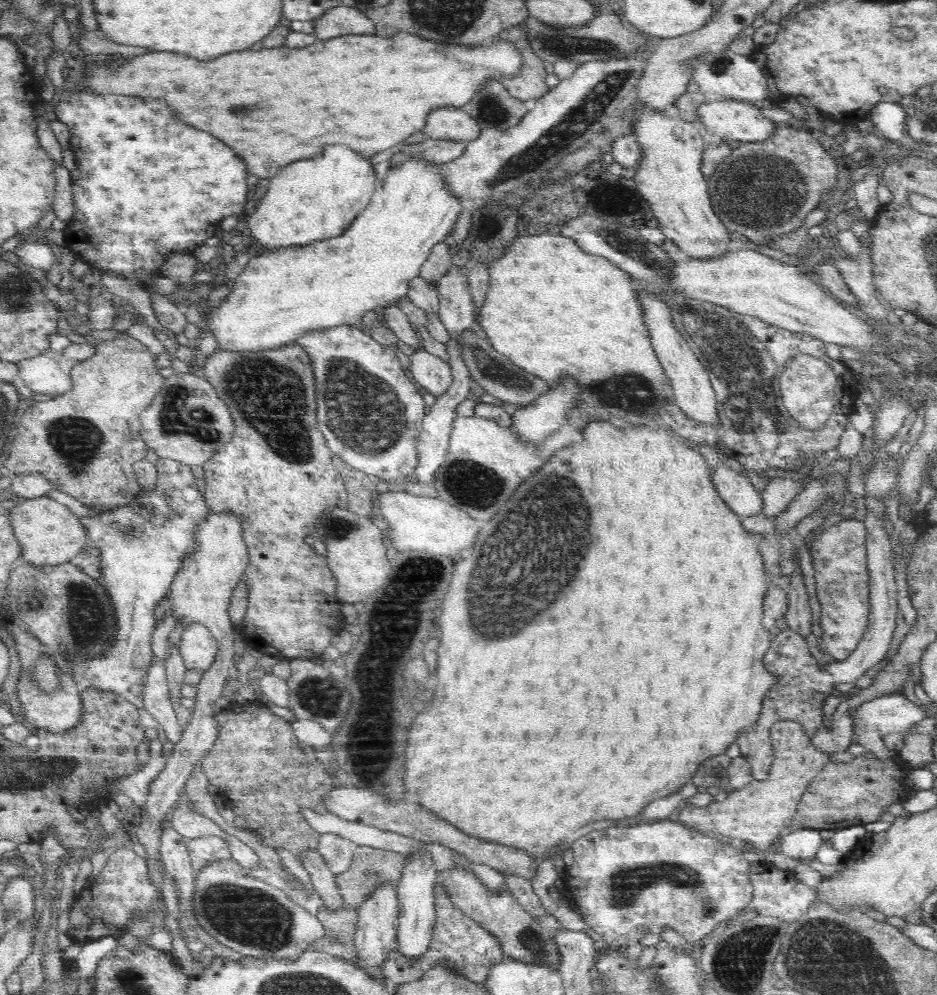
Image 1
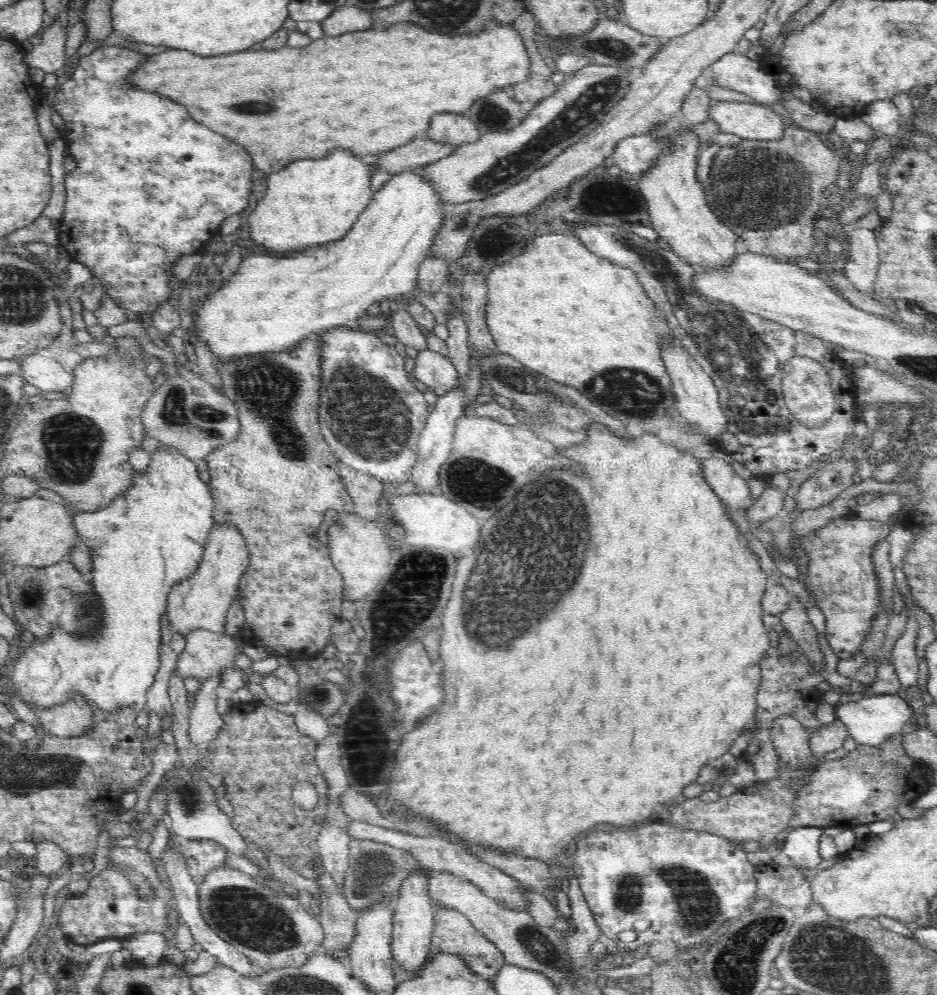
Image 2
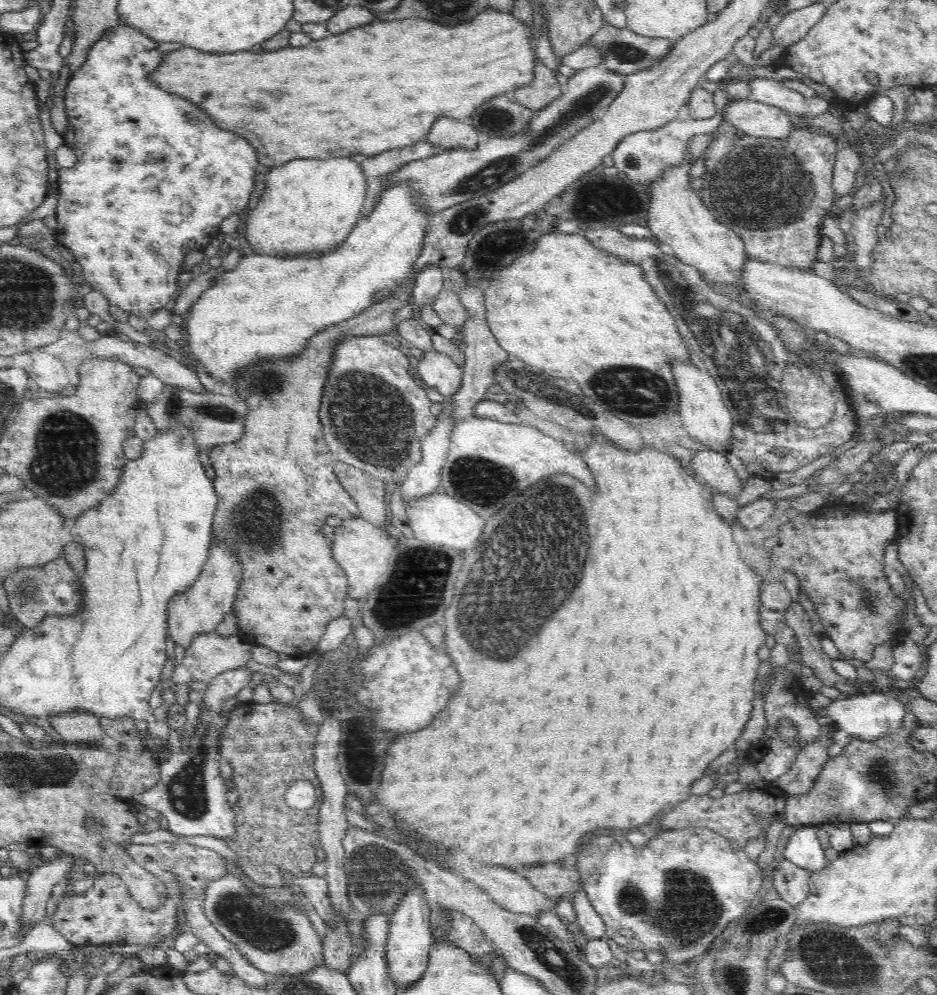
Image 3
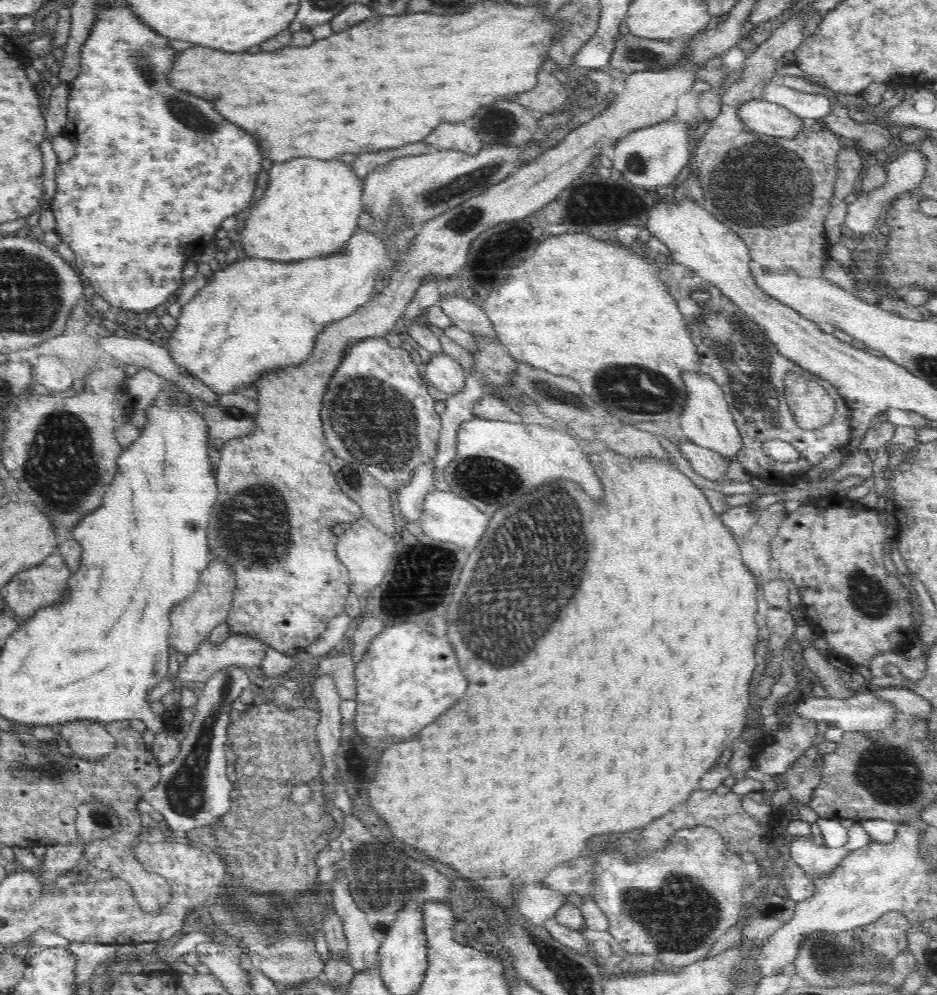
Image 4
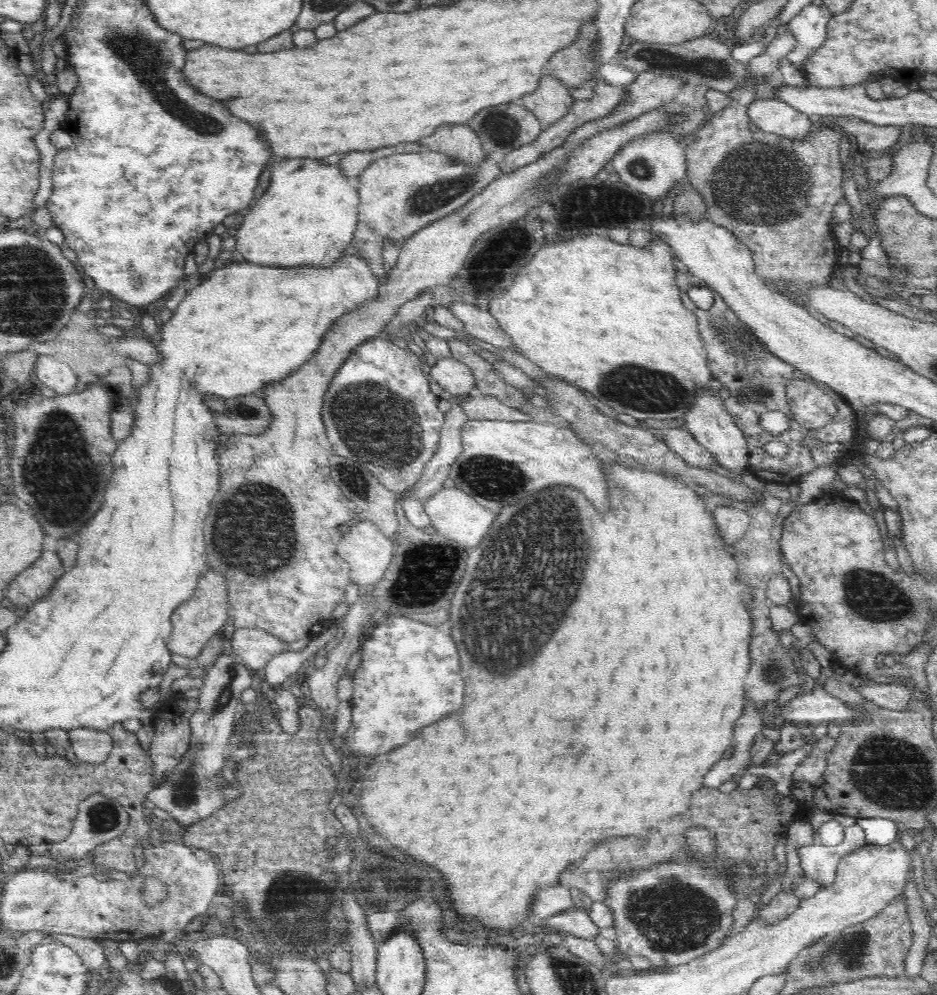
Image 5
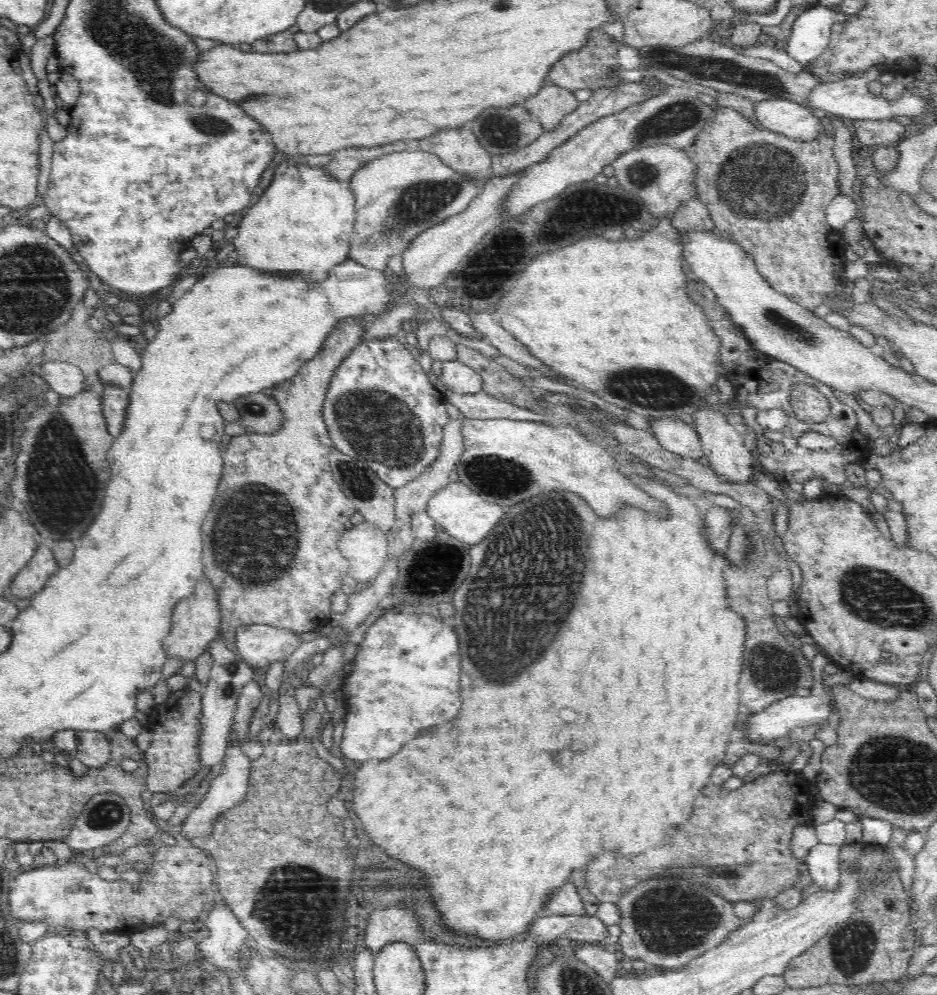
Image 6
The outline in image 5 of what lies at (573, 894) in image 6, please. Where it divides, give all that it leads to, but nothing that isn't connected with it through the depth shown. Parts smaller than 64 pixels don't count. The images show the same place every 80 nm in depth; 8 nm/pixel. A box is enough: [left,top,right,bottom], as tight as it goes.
[530,885,575,923]

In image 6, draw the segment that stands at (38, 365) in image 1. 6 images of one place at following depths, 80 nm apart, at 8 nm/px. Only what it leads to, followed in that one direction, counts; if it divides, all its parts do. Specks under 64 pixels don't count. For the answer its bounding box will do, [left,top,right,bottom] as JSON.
[40,361,86,397]

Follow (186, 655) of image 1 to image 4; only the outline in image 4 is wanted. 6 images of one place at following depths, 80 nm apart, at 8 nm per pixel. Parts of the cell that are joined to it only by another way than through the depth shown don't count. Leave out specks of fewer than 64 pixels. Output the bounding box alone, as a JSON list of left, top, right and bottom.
[148,633,269,704]

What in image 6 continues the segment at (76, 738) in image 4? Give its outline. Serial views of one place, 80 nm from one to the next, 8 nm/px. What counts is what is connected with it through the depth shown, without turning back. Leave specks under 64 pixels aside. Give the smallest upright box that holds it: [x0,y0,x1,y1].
[76,731,111,767]

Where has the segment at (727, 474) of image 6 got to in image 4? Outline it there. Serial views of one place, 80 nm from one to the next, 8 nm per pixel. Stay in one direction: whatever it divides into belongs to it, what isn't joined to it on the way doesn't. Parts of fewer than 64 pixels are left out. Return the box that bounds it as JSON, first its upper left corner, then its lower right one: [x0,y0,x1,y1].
[680,371,742,460]

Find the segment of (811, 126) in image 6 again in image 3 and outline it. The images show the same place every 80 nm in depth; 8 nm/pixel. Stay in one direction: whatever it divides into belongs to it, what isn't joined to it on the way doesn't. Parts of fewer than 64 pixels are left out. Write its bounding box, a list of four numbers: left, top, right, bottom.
[722,99,794,138]

